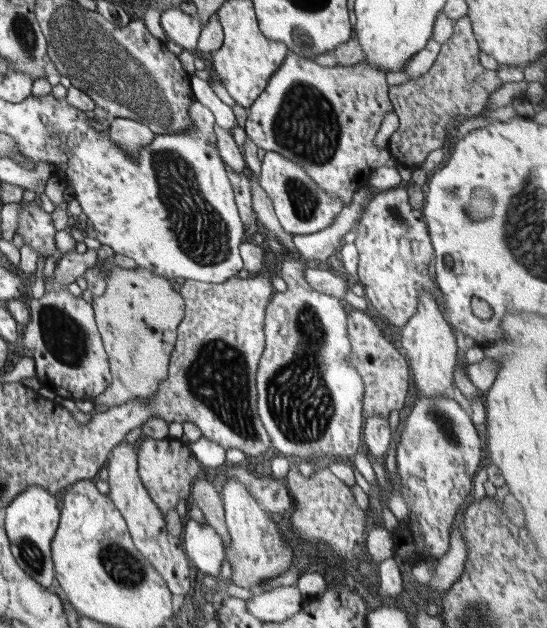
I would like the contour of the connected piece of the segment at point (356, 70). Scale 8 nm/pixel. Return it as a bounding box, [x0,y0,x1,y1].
[245,51,398,206]

